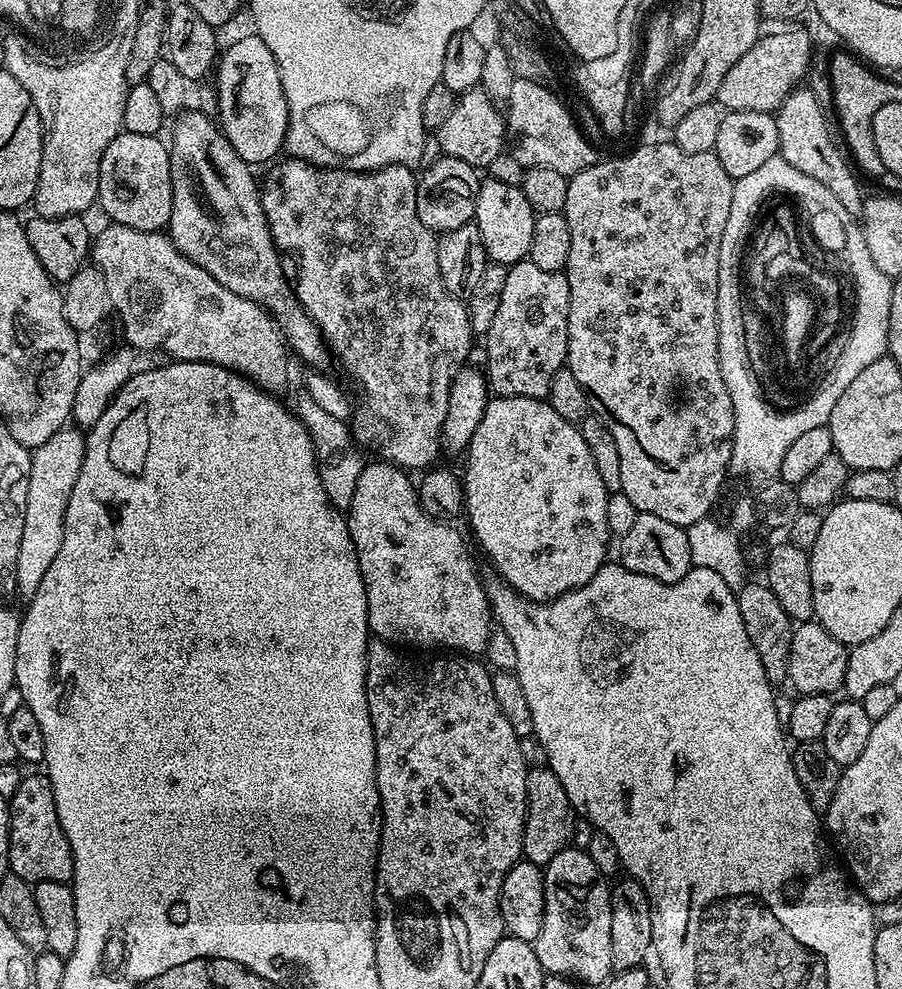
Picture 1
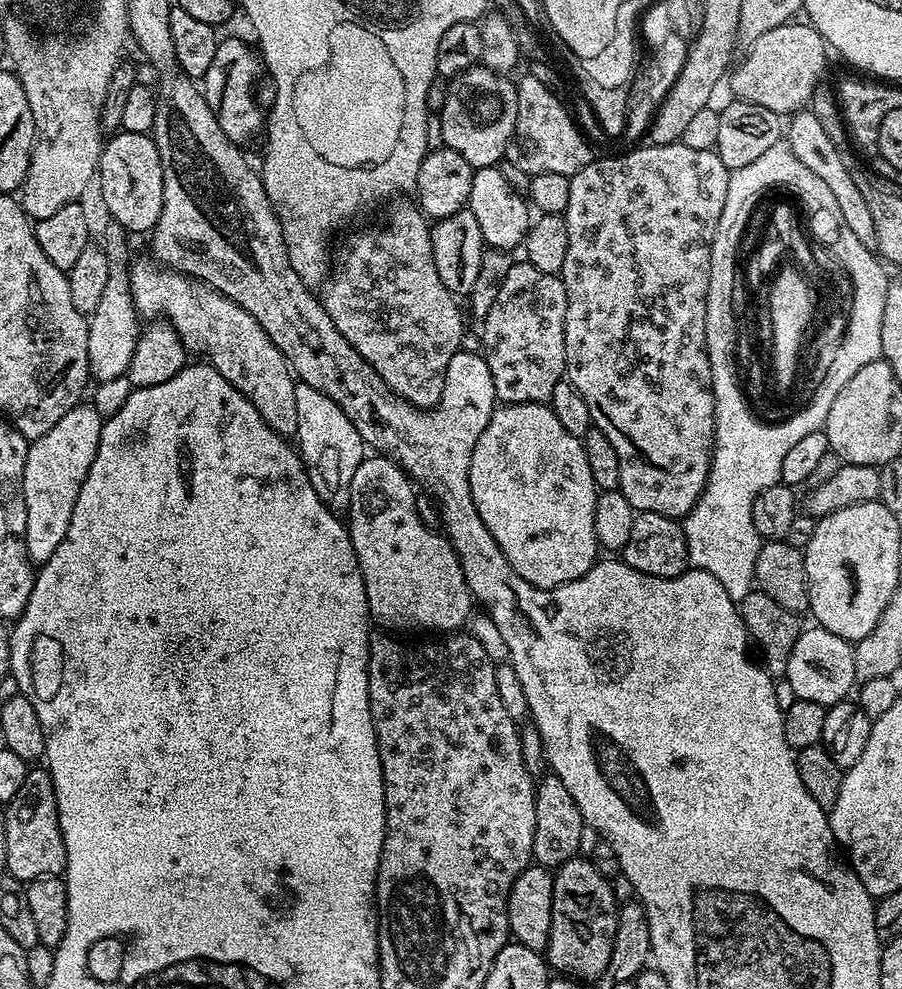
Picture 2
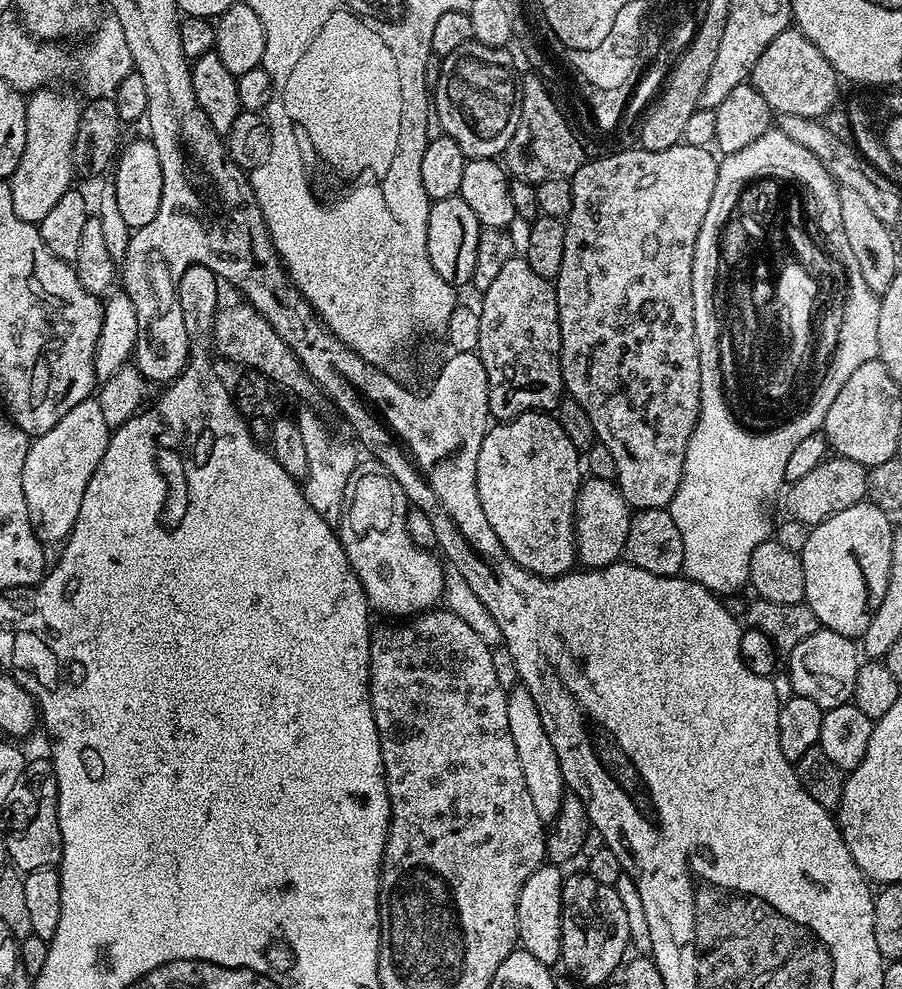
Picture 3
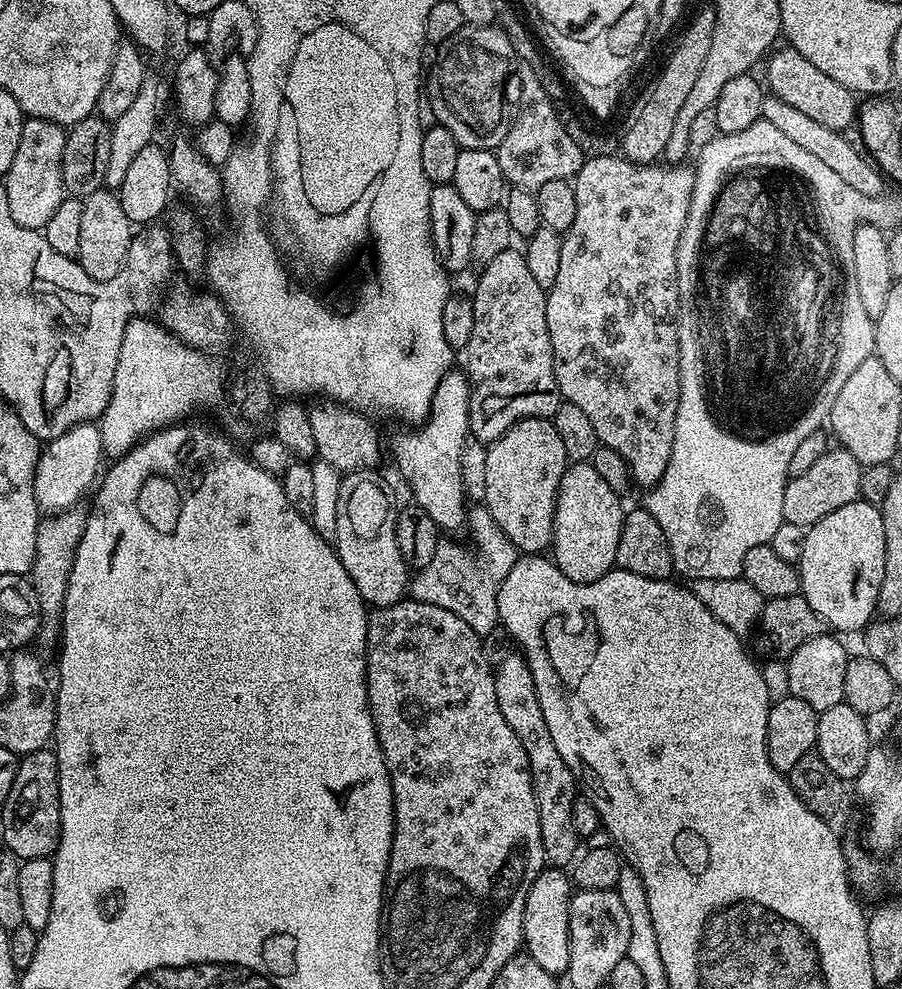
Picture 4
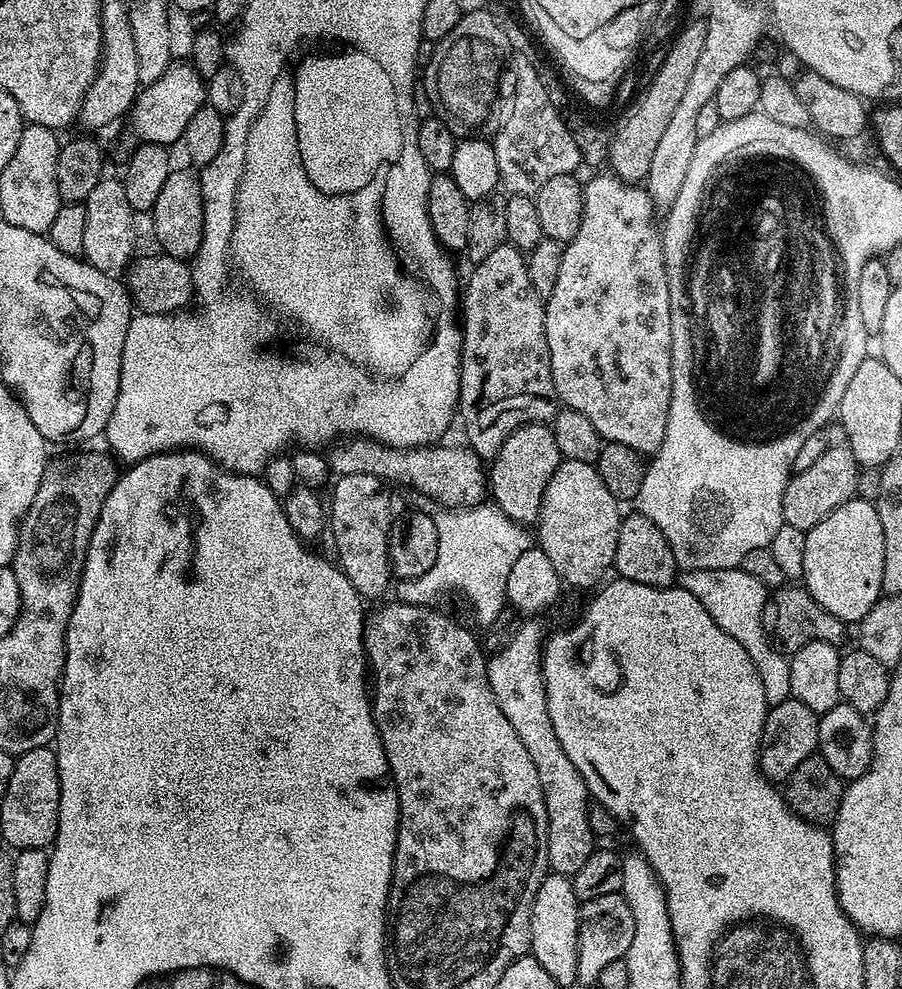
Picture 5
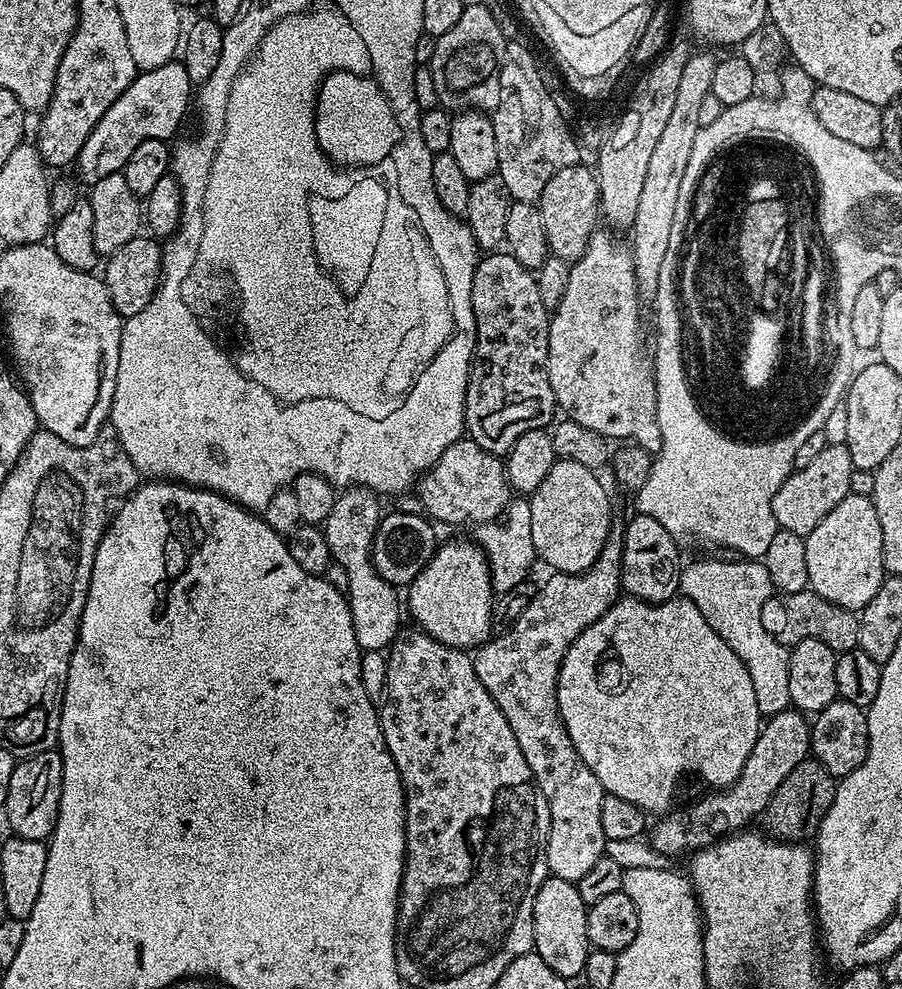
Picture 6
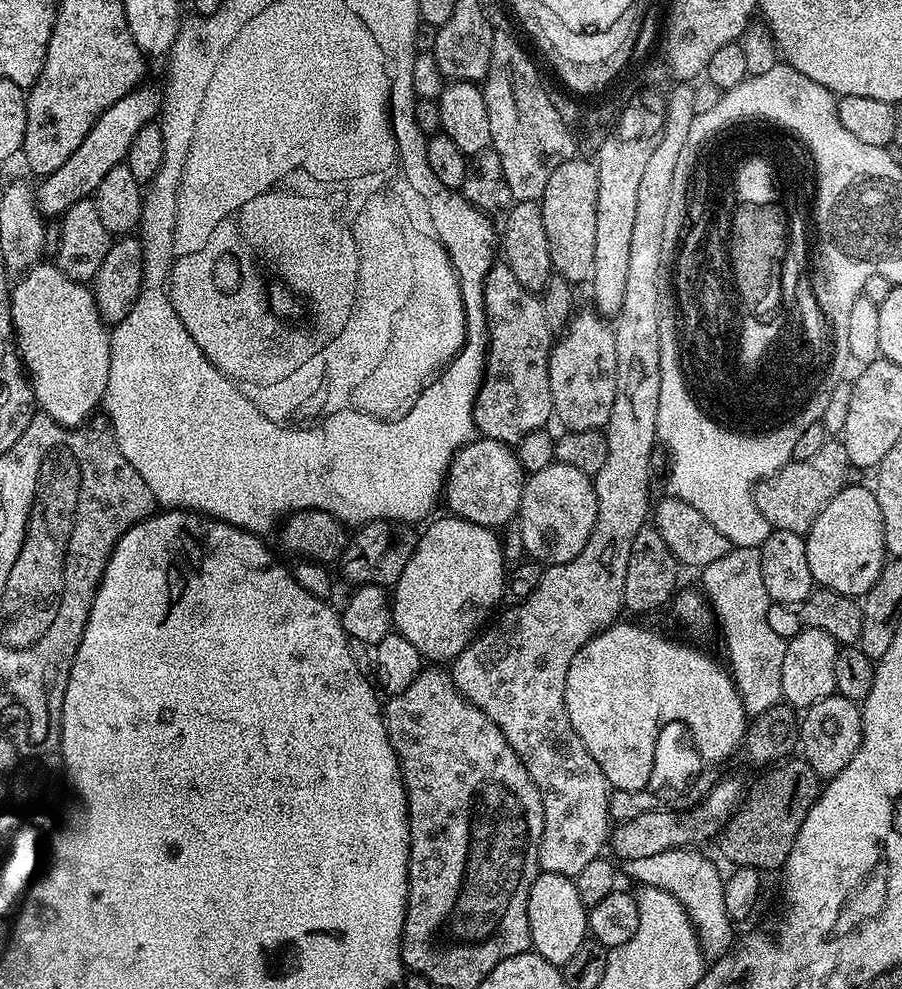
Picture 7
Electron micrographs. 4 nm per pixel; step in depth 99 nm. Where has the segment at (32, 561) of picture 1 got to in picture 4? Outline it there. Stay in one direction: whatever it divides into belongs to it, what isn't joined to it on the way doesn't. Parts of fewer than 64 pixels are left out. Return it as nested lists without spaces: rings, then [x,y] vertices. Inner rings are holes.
[[[95,423],[79,424],[66,434],[47,441],[43,445],[34,478],[34,494],[36,495],[36,507],[44,514],[65,512],[73,507],[76,500],[88,487],[93,487],[98,473],[101,471],[100,460],[104,456],[104,447],[100,437],[100,429]],[[100,468],[100,469],[99,469]],[[96,471],[97,476],[96,476]],[[96,476],[96,477],[95,477]],[[92,479],[93,484],[92,484]],[[92,484],[92,485],[91,485]]]

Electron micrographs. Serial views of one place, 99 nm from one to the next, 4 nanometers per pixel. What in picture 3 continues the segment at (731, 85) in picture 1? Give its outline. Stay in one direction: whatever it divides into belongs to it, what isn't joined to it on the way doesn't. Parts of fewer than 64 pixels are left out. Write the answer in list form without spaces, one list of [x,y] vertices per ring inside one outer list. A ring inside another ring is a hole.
[[[789,26],[785,32],[778,34],[778,38],[774,38],[774,42],[770,42],[770,46],[766,46],[766,50],[762,50],[762,58],[758,58],[750,82],[758,94],[766,98],[773,113],[780,116],[798,114],[798,118],[820,120],[839,103],[839,76],[826,62],[822,50],[811,44],[795,26]]]

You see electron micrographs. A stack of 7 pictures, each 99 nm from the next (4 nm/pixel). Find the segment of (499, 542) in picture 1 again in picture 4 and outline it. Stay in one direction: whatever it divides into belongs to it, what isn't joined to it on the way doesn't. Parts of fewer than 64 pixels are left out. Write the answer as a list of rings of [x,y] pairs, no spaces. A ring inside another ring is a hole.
[[[539,416],[519,420],[485,452],[482,500],[489,514],[521,553],[543,553],[552,543],[556,495],[570,463],[555,423]]]

